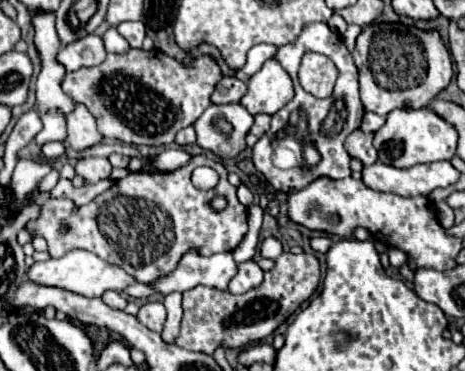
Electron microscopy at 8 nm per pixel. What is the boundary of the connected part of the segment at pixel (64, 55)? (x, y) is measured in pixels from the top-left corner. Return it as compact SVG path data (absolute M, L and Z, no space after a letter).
M87 34L67 46L63 46L57 54L57 62L65 66L67 72L75 72L81 66L97 66L105 60L107 52L103 48L103 40L97 34Z

